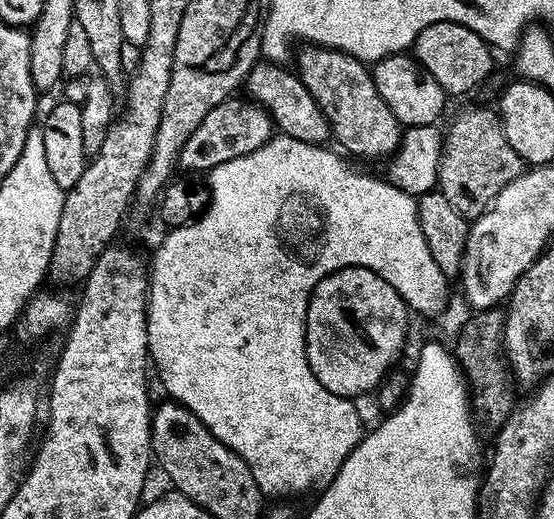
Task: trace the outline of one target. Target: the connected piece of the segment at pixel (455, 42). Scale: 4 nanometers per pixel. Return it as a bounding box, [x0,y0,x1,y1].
[412,22,495,97]

